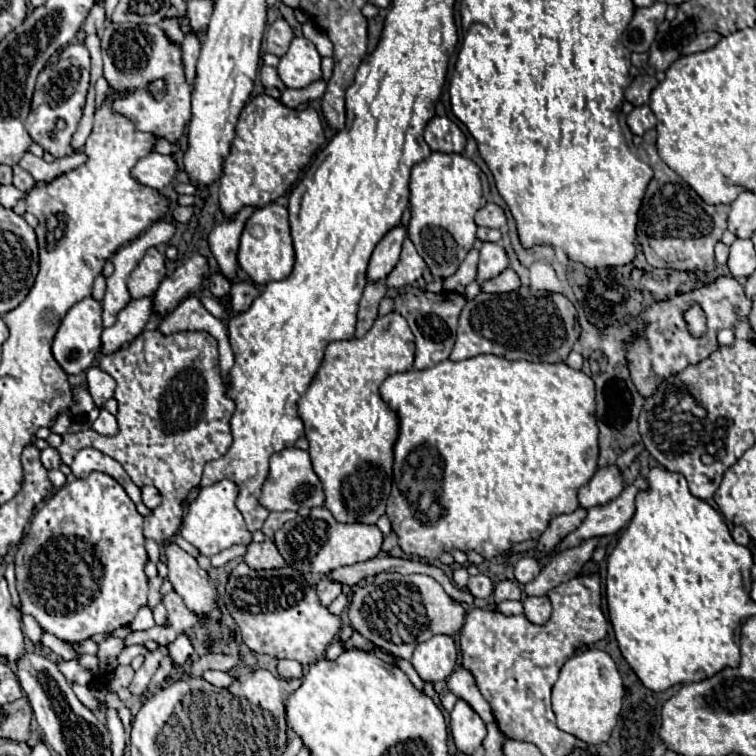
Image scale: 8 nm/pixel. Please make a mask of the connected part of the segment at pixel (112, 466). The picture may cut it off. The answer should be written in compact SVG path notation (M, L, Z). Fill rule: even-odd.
M82 448L72 462L72 474L76 478L88 478L92 472L104 472L108 476L112 476L116 482L120 482L124 486L124 490L128 492L128 496L138 504L140 502L140 488L130 480L130 476L126 474L126 470L110 456L102 454L96 448Z

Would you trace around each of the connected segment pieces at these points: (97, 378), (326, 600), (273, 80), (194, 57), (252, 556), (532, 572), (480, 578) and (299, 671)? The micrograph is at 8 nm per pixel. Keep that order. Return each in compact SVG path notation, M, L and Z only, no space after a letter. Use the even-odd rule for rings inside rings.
M98 366L90 368L88 370L88 390L96 402L96 406L104 406L106 400L110 400L114 396L114 388L116 388L116 382L114 378L110 378L110 374L106 374L104 370L100 370Z
M326 574L324 576L320 576L320 580L318 580L318 596L320 596L320 602L324 604L324 606L330 606L330 602L332 600L336 600L336 596L342 592L342 584L340 582L334 582L334 580L330 580Z
M262 66L262 70L260 70L260 80L262 80L262 84L270 84L270 86L274 86L274 88L278 88L278 90L284 90L284 86L282 86L282 80L278 78L278 72L276 72L276 68Z
M188 34L182 42L182 64L184 64L186 82L190 82L190 86L194 86L198 56L200 56L200 40L194 34Z
M266 538L260 544L252 542L248 546L244 562L250 568L254 568L254 570L268 570L268 568L282 568L282 566L286 566L286 560L282 558L278 548L274 546L274 540L270 540L270 538Z
M524 556L516 562L514 566L514 576L520 584L528 584L532 582L536 576L540 574L540 566L538 566L538 560L536 558L530 558L530 556Z
M478 574L478 576L470 576L468 590L470 590L470 594L474 598L488 598L492 594L492 590L494 590L494 584L492 584L492 580L488 576Z
M278 660L278 672L284 678L302 678L304 676L304 668L296 660Z

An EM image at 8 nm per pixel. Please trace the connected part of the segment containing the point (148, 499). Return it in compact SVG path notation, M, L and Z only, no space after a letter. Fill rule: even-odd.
M144 486L142 488L142 502L152 510L160 504L160 492L154 486Z

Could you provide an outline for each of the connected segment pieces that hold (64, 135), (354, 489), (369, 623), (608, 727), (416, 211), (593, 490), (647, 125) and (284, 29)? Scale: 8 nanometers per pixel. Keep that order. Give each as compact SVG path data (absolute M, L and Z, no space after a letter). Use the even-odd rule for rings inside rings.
M84 44L66 46L60 52L58 60L52 64L46 64L46 68L38 74L36 90L30 104L30 114L26 120L26 130L32 136L32 140L40 144L44 152L50 152L54 158L70 156L74 152L70 142L82 118L88 78L90 78L90 52L86 50ZM50 132L54 134L50 136Z
M398 312L376 318L374 326L364 338L352 338L344 342L330 342L322 368L318 370L308 392L300 398L300 418L306 428L306 438L310 442L310 458L314 472L324 484L326 502L324 506L334 514L338 522L364 522L376 524L376 520L386 510L386 500L392 484L394 466L394 444L398 440L398 414L382 400L380 384L398 372L408 372L414 364L414 334L406 326L406 318Z
M378 574L372 584L354 592L348 616L354 630L364 638L372 640L380 648L386 648L394 656L410 660L414 648L432 636L456 634L464 624L466 610L426 574Z
M604 650L576 652L560 672L558 682L552 688L552 710L558 720L558 728L576 736L586 744L608 742L624 698L624 684L616 670L614 660Z
M432 152L430 158L422 160L412 168L412 180L410 180L410 204L412 204L412 218L408 224L408 238L414 242L418 254L424 258L426 266L430 268L432 276L448 278L458 270L462 264L462 258L472 250L476 242L476 212L486 204L486 198L482 194L482 182L480 182L480 168L462 154L442 154Z
M616 464L598 468L586 486L580 488L578 500L582 508L592 508L598 504L608 504L624 490L624 478Z
M636 106L636 108L628 114L628 118L630 118L630 122L628 122L630 130L632 130L634 134L638 134L638 136L642 136L646 130L650 130L650 128L656 126L656 116L654 116L654 112L650 110L650 106Z
M276 18L276 22L268 28L266 44L274 46L274 56L282 56L290 48L292 38L294 38L294 32L288 26L288 22L284 18Z

